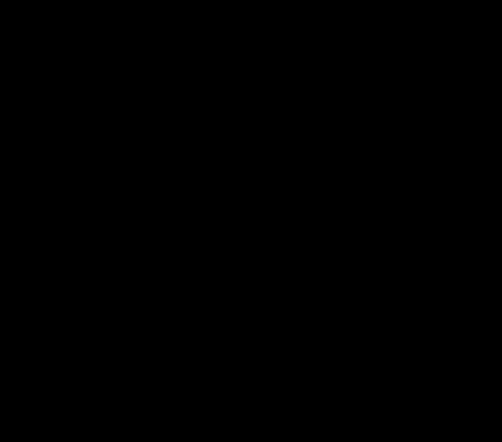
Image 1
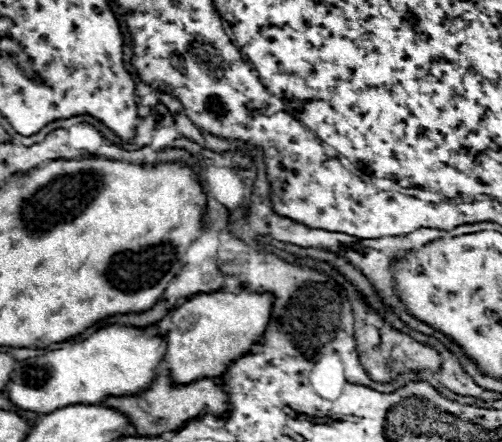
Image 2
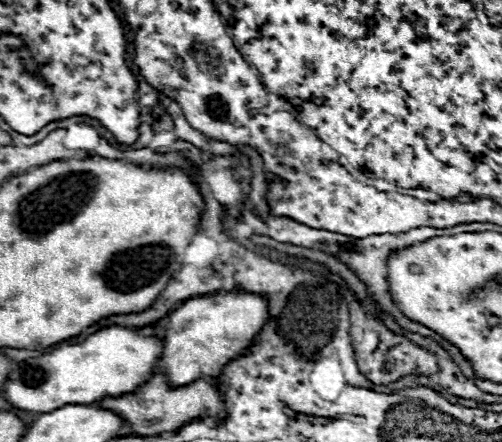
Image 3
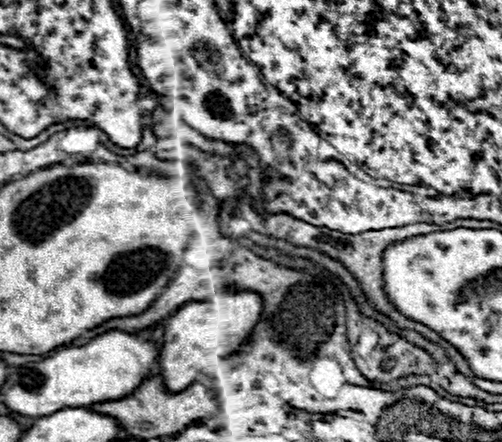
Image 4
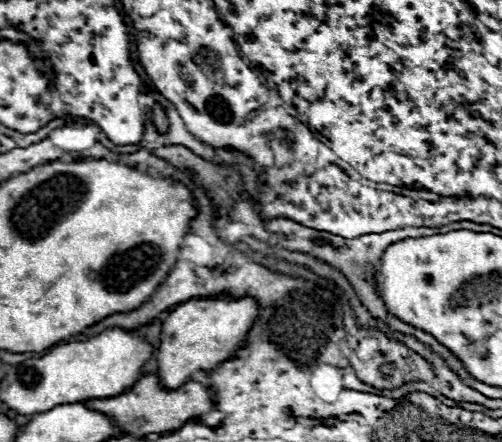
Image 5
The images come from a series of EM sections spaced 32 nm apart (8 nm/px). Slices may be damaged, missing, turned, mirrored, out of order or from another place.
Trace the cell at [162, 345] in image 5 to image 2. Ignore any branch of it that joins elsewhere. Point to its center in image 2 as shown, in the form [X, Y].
[227, 325]

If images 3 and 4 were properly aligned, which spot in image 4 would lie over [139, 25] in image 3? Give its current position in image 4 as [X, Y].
[140, 28]

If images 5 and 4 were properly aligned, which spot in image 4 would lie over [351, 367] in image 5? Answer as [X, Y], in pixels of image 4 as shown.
[351, 364]

